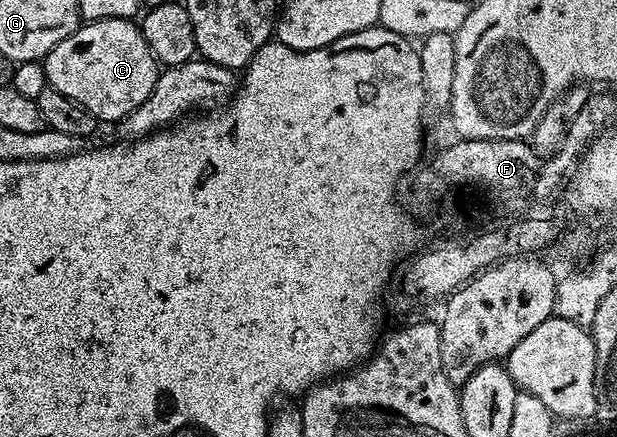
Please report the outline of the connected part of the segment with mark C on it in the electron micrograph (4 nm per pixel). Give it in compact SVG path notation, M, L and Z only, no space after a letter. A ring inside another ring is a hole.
M133 19L82 22L75 33L45 54L43 64L48 86L83 105L102 124L110 125L128 117L151 97L159 74L158 61Z

